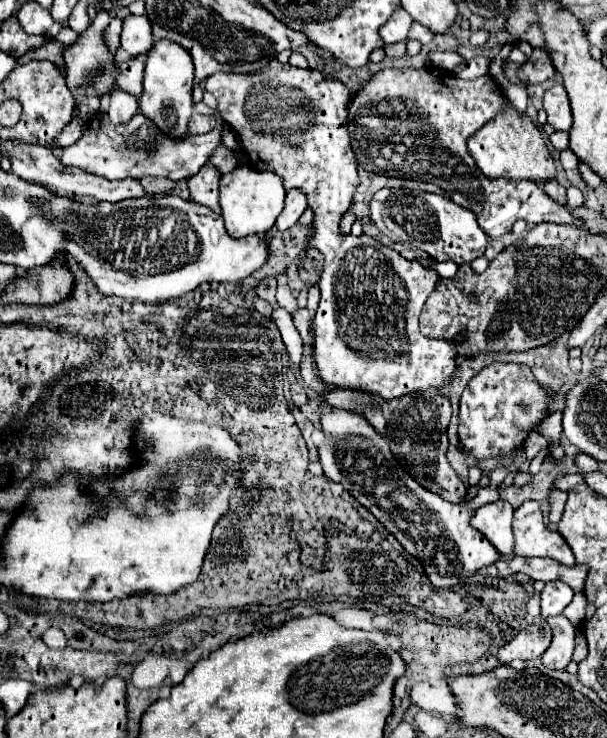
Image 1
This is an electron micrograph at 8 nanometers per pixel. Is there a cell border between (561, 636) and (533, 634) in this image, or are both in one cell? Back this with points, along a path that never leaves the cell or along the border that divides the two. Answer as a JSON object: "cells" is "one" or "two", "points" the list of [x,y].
{"cells":"two","points":[[541,658],[541,656],[544,654],[544,651],[548,649],[549,644],[552,640],[552,632],[550,626],[546,622],[546,619]]}

